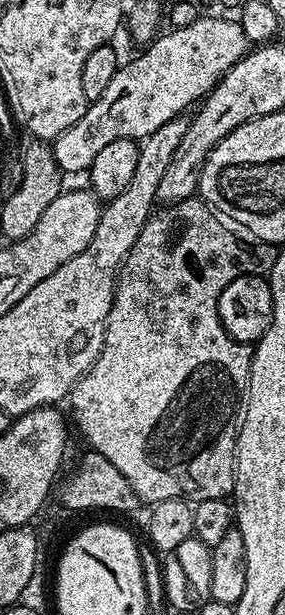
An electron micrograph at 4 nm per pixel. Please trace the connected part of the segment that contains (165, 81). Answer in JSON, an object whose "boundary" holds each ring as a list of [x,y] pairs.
{"boundary":[[[200,17],[197,21],[193,21],[193,25],[185,25],[184,27],[171,27],[170,29],[164,30],[153,42],[146,44],[142,48],[143,51],[139,56],[136,57],[132,63],[124,62],[117,69],[117,73],[113,73],[113,81],[109,81],[109,86],[106,87],[105,93],[101,93],[101,97],[90,100],[87,104],[87,112],[81,117],[81,121],[77,121],[77,125],[73,125],[69,129],[65,129],[65,133],[61,133],[53,141],[53,154],[57,165],[59,166],[60,172],[68,173],[67,171],[83,171],[83,173],[90,172],[93,161],[97,157],[97,153],[101,153],[101,149],[105,149],[105,145],[111,144],[113,141],[118,139],[134,139],[138,140],[140,136],[146,137],[153,134],[157,129],[161,129],[161,125],[165,125],[170,119],[178,119],[184,114],[183,110],[190,105],[191,102],[194,104],[196,101],[202,100],[206,96],[208,91],[212,91],[219,78],[232,67],[235,62],[249,50],[249,42],[241,25],[231,17],[223,17],[227,19],[207,19],[207,17]]]}

